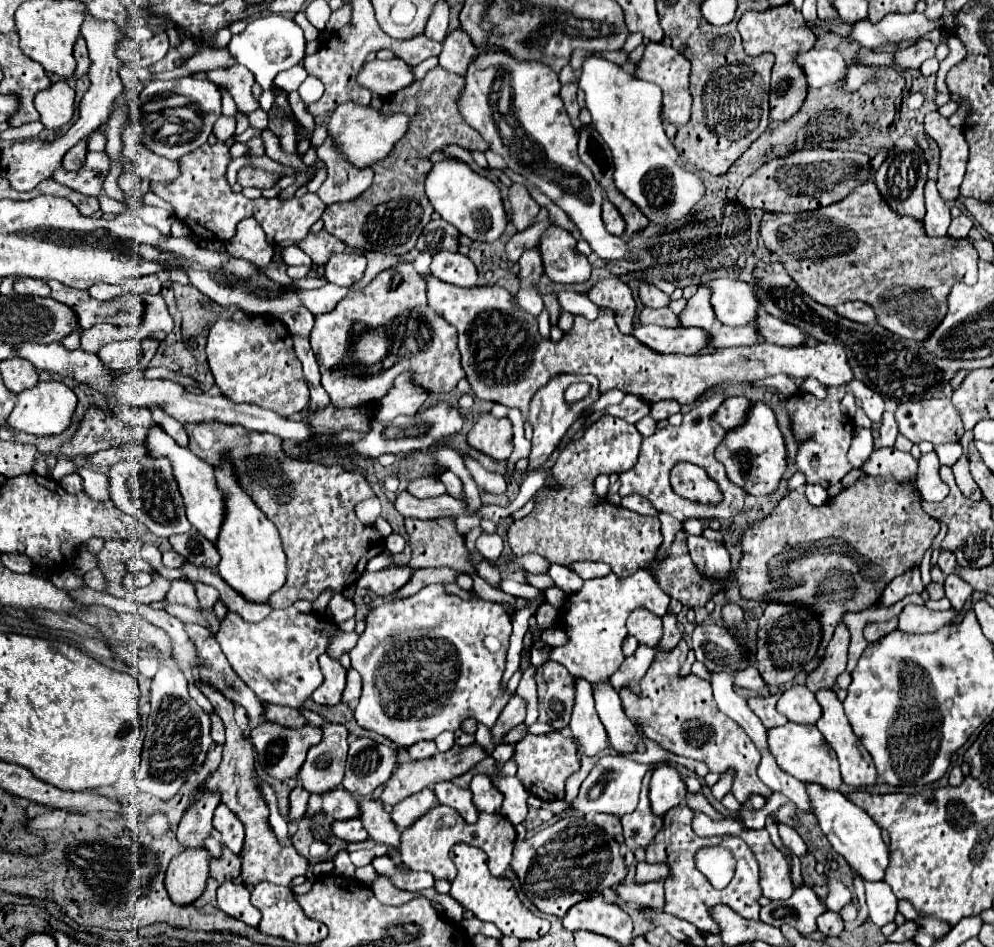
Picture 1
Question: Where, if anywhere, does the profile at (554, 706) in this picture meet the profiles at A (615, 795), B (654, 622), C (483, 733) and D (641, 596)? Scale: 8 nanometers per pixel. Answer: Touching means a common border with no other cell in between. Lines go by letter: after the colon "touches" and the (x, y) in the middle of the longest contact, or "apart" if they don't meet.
A: apart
B: apart
C: apart
D: touches (563, 665)

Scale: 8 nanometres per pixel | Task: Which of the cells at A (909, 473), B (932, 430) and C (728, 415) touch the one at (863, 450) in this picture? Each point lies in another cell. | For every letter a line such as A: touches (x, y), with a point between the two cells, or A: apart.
A: touches (866, 458)
B: apart
C: apart

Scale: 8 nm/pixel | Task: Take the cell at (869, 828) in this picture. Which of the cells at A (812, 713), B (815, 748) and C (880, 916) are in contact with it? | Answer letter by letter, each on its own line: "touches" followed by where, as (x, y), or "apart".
A: apart
B: touches (822, 786)
C: touches (875, 881)

